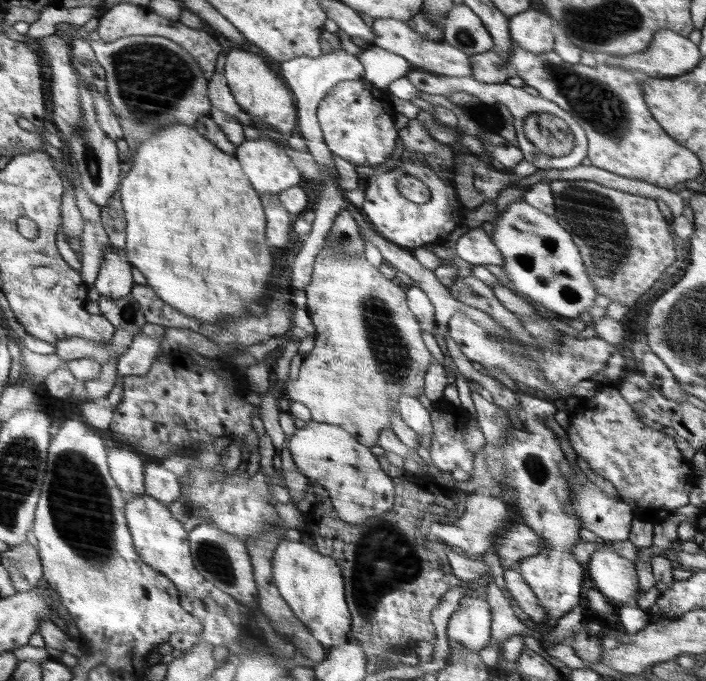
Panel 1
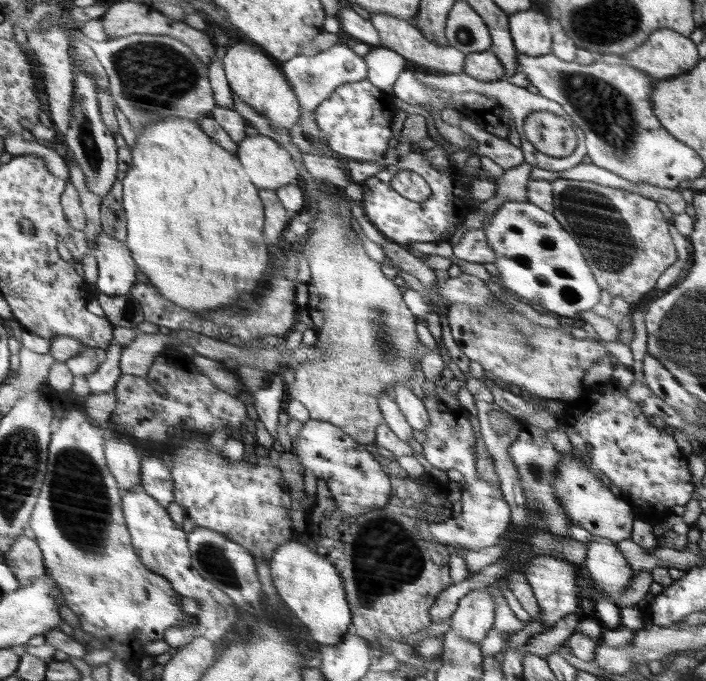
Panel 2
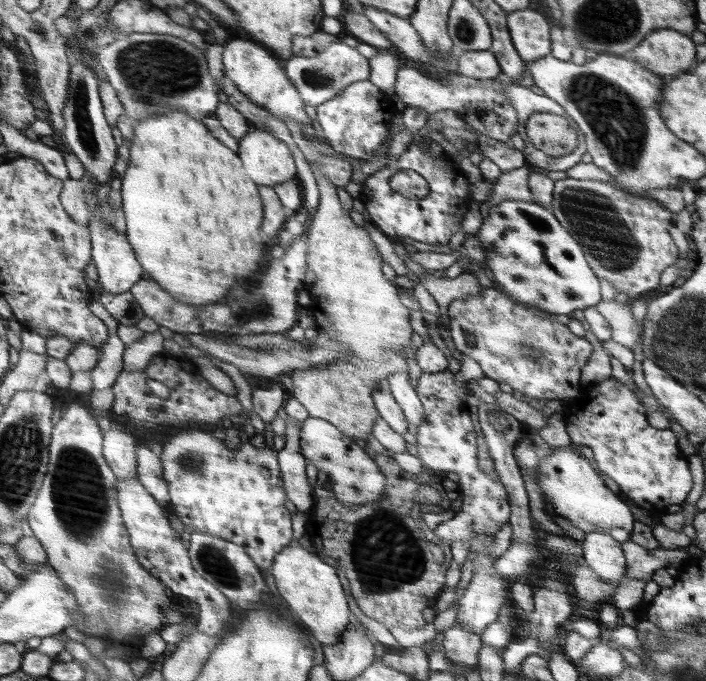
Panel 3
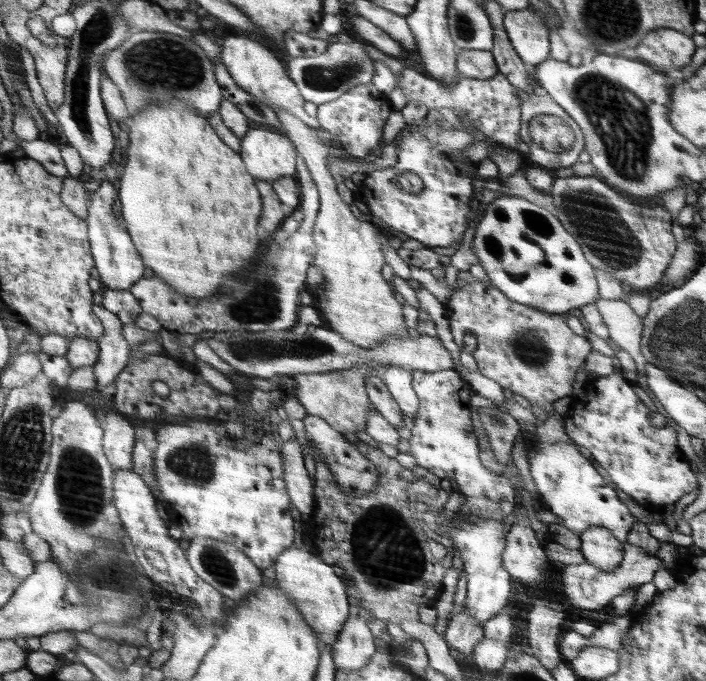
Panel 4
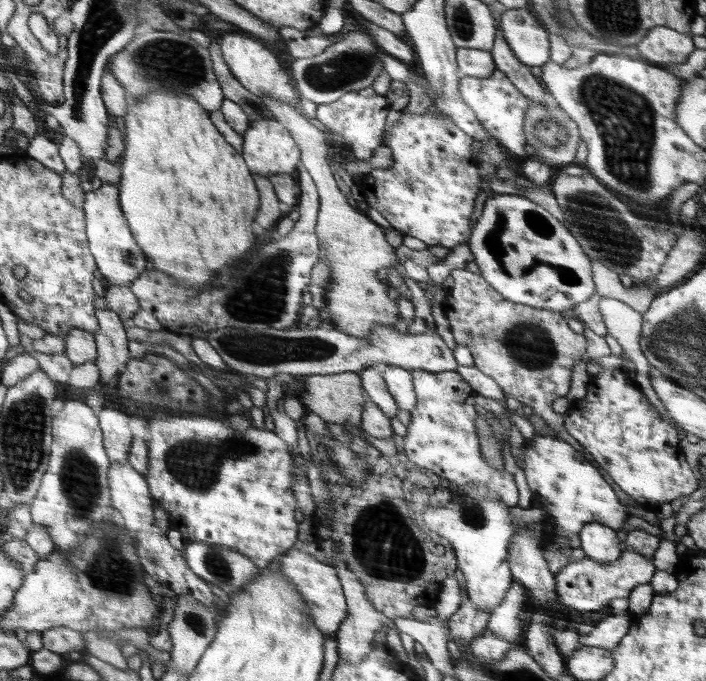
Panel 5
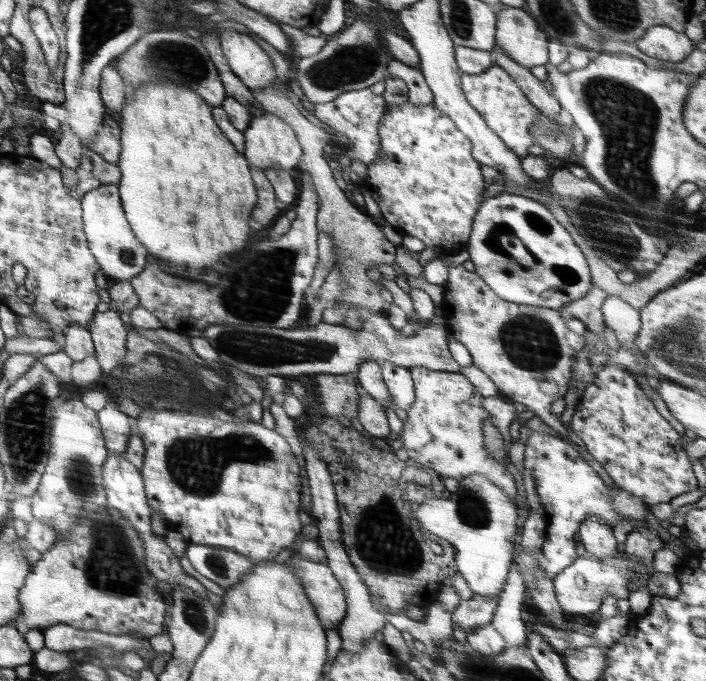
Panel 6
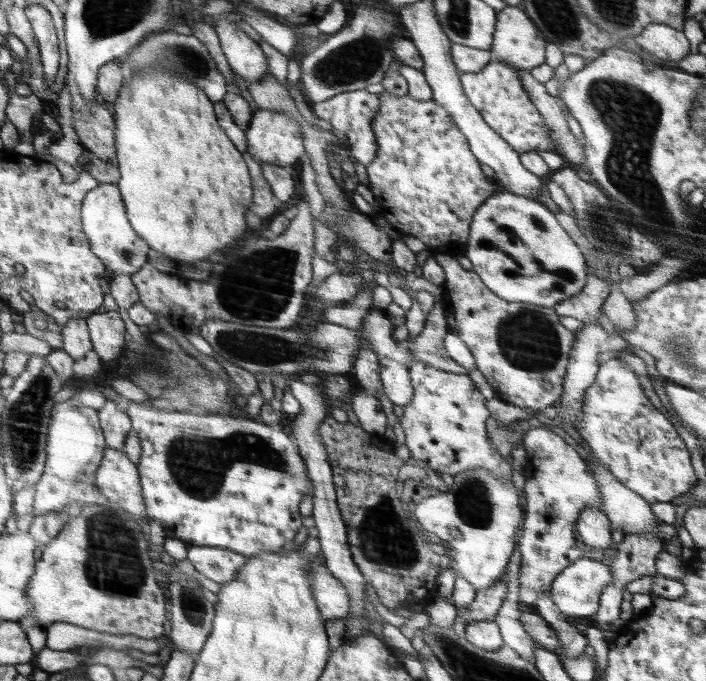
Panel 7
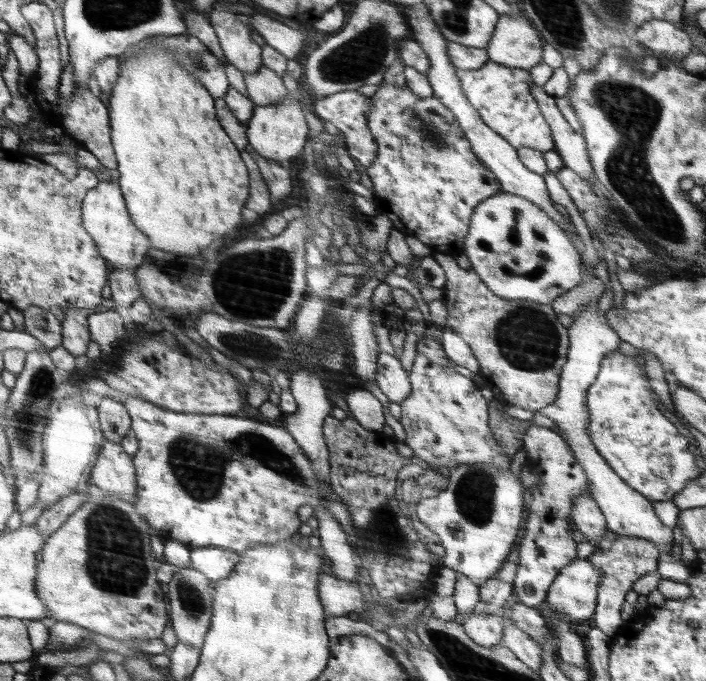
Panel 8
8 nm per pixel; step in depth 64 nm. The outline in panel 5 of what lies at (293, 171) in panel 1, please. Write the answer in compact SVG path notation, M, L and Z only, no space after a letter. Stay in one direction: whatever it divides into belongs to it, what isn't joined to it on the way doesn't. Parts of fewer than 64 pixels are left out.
M276 119L253 121L242 136L241 155L253 174L267 177L276 172L292 172L301 160L296 140Z

